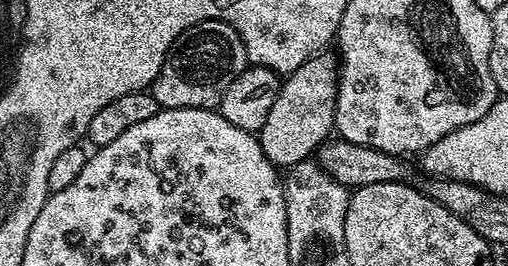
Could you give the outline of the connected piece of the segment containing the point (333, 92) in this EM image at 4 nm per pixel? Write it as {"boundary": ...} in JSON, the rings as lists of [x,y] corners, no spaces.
{"boundary":[[[331,53],[314,54],[300,63],[296,71],[285,74],[279,84],[276,103],[272,103],[272,111],[268,111],[268,119],[264,119],[264,127],[260,131],[262,150],[273,165],[295,167],[307,160],[331,136],[340,72],[339,58]]]}

